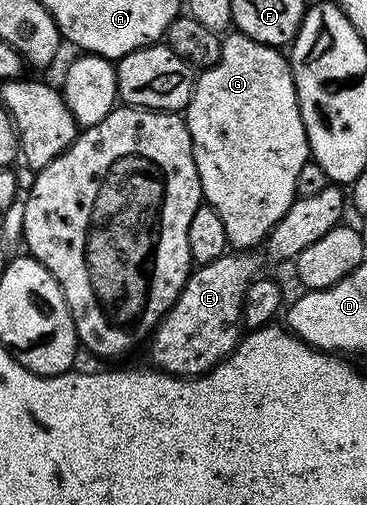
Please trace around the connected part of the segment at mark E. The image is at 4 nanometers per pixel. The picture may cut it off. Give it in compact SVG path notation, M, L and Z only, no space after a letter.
M227 253L216 261L195 266L180 297L149 336L151 364L168 375L183 377L204 375L220 365L238 347L244 295L259 275L254 253Z

